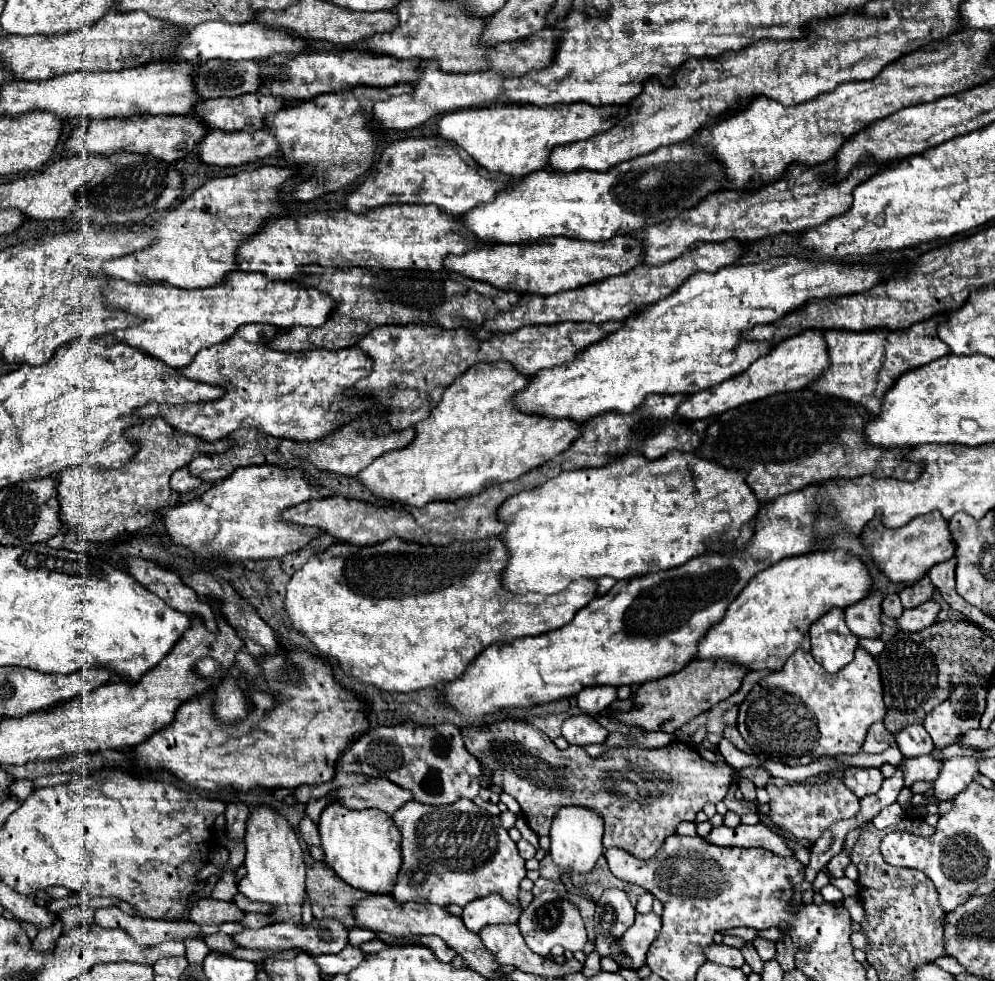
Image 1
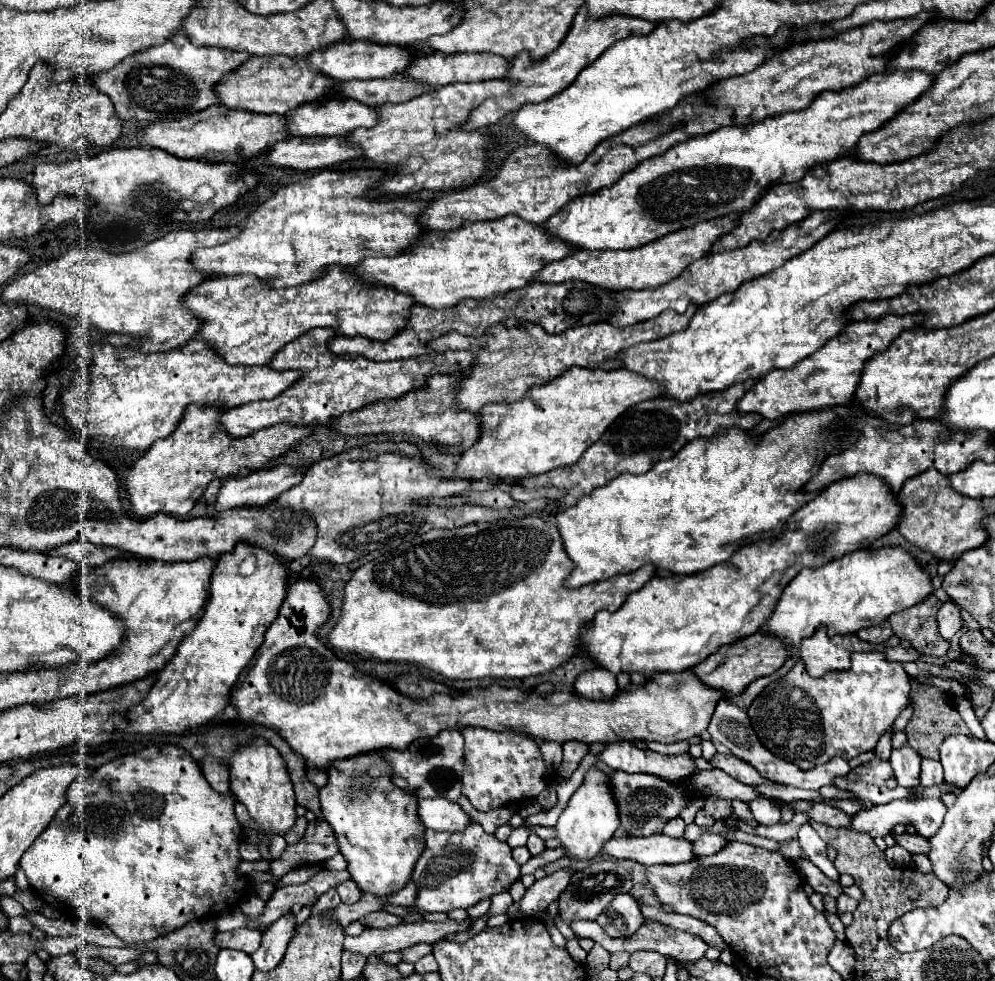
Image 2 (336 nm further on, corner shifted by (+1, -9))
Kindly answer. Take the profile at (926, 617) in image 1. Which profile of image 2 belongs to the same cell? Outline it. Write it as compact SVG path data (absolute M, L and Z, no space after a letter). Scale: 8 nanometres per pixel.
M952 600L942 604L940 614L938 614L938 628L940 628L940 636L946 640L950 640L956 632L960 632L962 616L960 616L958 606Z

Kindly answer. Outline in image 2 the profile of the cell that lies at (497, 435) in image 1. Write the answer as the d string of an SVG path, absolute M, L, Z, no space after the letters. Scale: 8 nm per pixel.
M570 368L564 376L532 388L524 400L482 408L480 440L462 454L456 476L468 480L478 480L486 474L498 478L526 478L574 464L592 442L600 440L622 412L662 394L664 386L624 368Z

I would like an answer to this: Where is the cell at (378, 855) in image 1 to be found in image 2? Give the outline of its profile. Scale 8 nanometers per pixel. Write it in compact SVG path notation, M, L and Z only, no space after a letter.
M372 750L356 754L346 760L332 762L328 768L328 782L320 790L322 816L332 824L342 856L348 860L348 872L362 892L372 892L376 896L388 896L404 888L412 876L416 860L424 852L424 832L426 826L418 818L418 800L414 794L406 794L392 782L392 766L384 762L382 750Z

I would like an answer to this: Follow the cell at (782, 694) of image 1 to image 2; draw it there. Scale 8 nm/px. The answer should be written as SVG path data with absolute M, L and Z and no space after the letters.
M856 652L852 654L850 670L826 674L824 678L812 678L806 672L804 662L798 660L784 678L768 684L762 690L762 694L748 708L748 716L752 718L756 734L760 734L760 742L764 742L764 746L768 746L772 754L788 758L796 762L800 768L812 768L816 764L832 760L834 756L852 760L862 752L874 750L880 734L888 732L896 716L908 706L908 696L910 684L902 664L888 662L882 652Z

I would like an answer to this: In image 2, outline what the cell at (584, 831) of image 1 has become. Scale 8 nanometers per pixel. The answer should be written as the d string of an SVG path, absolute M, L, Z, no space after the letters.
M592 766L584 774L580 788L570 796L568 806L560 814L558 824L556 824L556 832L558 832L556 838L566 846L568 854L572 854L580 860L592 860L596 854L600 854L600 848L604 846L604 842L614 836L618 826L620 826L618 804L612 794L610 778Z

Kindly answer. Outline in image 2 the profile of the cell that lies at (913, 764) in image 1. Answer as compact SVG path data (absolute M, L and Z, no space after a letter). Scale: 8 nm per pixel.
M904 744L900 748L894 748L892 750L892 756L890 756L890 764L894 768L894 776L896 776L896 782L898 786L904 786L904 788L916 788L920 786L920 754L910 746L910 744Z

